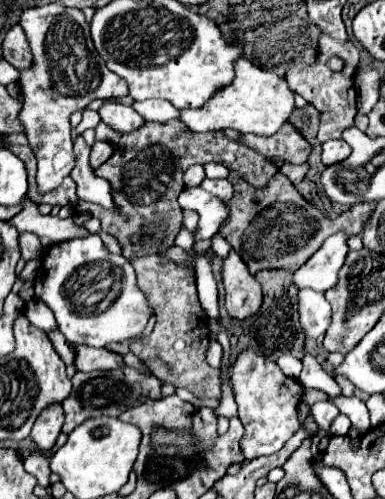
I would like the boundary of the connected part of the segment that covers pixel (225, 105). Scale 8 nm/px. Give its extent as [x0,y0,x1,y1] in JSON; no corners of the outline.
[180,59,296,135]

